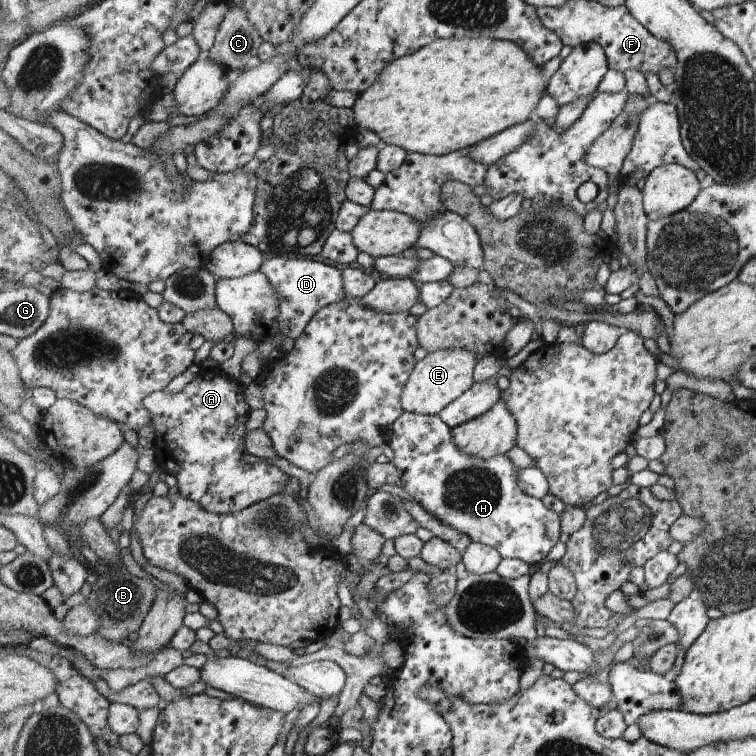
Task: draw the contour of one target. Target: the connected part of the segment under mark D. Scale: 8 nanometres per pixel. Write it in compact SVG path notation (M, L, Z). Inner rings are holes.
M274 256L266 260L260 268L273 288L279 294L279 318L274 318L281 326L285 338L294 341L306 331L306 326L314 319L321 308L337 304L347 295L345 292L344 276L340 266L333 265L315 257L287 258Z

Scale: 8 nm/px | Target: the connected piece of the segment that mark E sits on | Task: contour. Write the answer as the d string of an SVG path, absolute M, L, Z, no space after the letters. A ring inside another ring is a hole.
M467 348L428 353L415 365L405 385L402 398L404 410L423 416L440 415L449 404L473 388L473 370L480 359L479 352Z

